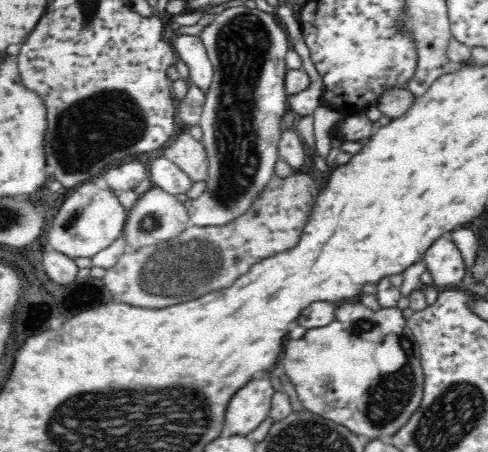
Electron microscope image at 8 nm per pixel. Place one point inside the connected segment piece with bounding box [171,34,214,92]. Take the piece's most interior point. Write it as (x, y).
(188, 48)

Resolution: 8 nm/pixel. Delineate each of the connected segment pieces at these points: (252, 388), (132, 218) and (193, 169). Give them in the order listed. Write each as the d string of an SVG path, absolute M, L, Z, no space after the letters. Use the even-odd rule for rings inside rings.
M268 378L250 380L230 399L226 410L224 430L230 434L250 436L255 428L268 418L271 400L275 393Z
M152 187L137 200L132 210L127 212L127 221L123 228L126 249L139 251L144 247L160 246L164 242L174 241L189 226L189 214L182 203L174 195Z
M189 132L182 133L164 148L162 156L178 165L190 181L202 182L208 178L208 159L203 143L196 140Z

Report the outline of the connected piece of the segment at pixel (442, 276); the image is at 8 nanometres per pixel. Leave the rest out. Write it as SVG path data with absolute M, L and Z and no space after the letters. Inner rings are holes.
M445 234L436 239L422 258L438 289L462 287L463 278L469 273L469 269L465 267L465 259L451 235Z

